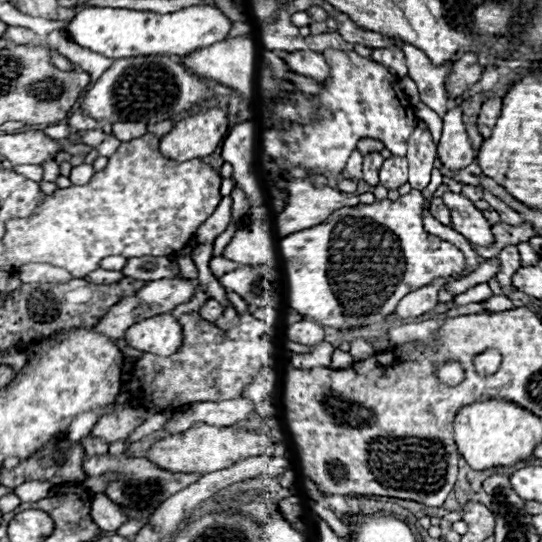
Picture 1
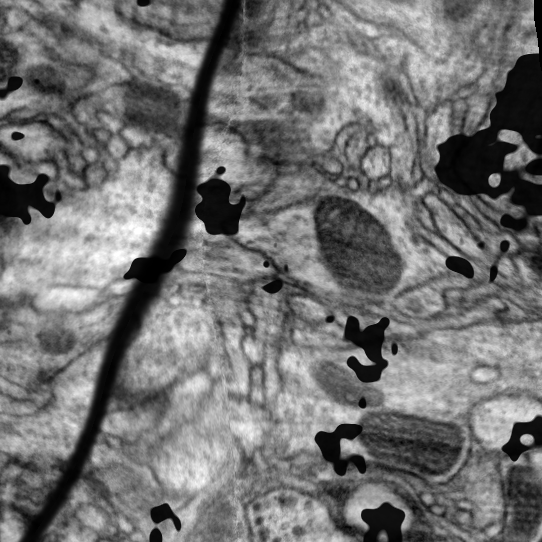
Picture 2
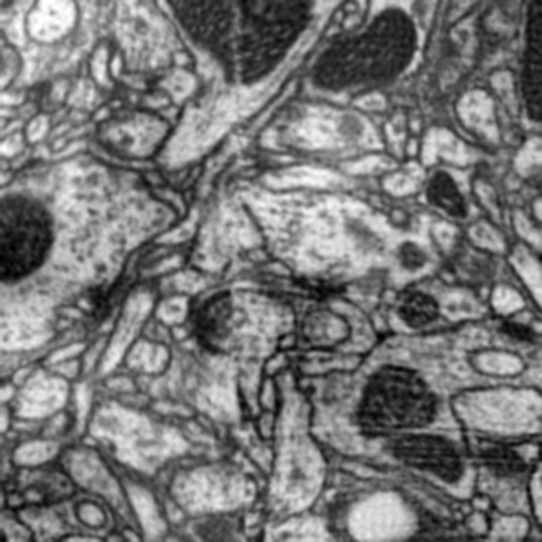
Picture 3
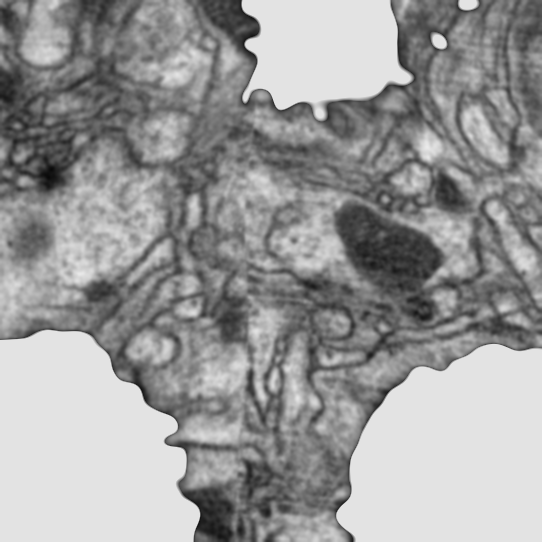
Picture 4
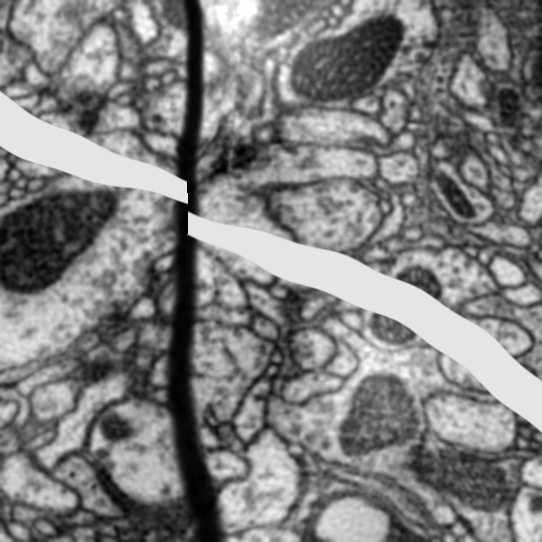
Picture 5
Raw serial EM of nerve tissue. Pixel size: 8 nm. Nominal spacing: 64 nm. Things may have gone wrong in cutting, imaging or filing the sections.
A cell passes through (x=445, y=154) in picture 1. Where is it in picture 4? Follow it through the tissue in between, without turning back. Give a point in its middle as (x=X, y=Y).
(x=480, y=132)

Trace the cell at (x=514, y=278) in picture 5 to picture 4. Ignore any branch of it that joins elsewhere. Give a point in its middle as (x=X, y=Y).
(x=505, y=306)

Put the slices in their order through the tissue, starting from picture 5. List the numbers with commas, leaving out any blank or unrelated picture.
5, 3, 4, 2, 1

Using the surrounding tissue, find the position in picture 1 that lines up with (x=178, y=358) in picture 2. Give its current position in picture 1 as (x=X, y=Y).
(x=218, y=385)

